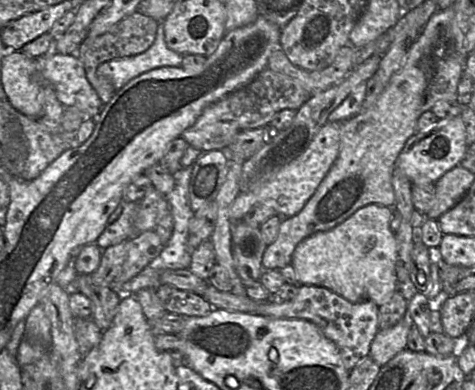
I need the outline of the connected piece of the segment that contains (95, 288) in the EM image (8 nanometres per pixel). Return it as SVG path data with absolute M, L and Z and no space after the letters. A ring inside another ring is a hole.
M77 274L67 291L82 293L91 300L93 320L103 332L111 326L121 300L112 287L96 284L89 274Z

